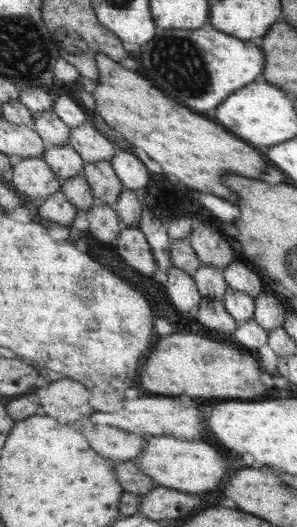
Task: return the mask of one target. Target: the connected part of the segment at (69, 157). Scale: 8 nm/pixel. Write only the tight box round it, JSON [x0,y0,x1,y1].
[41,144,85,182]

